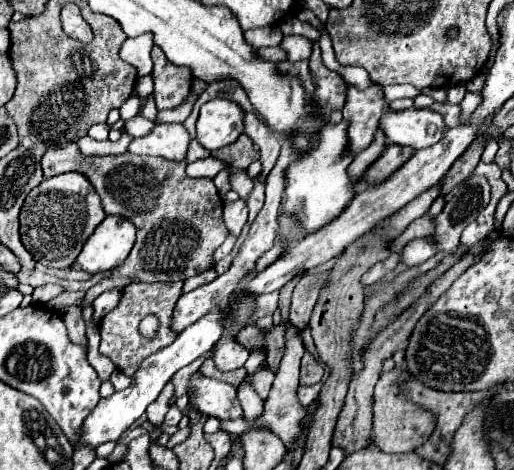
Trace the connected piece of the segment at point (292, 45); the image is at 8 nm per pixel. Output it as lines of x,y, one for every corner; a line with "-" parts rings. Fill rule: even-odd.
300,35
284,37
282,43
280,43
280,47
288,53
288,61
302,61
302,59
308,59
308,57
310,57
310,51
312,51
310,39
300,37

